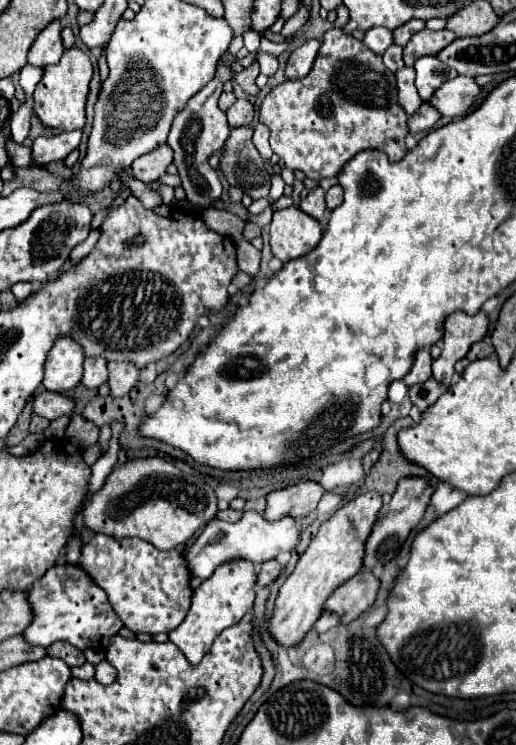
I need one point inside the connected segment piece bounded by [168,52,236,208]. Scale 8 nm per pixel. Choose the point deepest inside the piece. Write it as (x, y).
(191, 149)

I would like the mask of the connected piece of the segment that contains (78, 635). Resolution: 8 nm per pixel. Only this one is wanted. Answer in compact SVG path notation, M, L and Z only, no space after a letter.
M76 564L52 566L38 582L34 582L34 586L28 590L28 598L34 610L34 620L24 630L24 638L30 644L48 648L52 642L62 640L70 642L78 650L92 648L104 652L108 648L110 636L118 634L118 630L122 628L122 622L112 610L106 592L102 592Z

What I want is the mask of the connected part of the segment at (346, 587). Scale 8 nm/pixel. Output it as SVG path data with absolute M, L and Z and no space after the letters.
M362 570L334 590L334 594L326 600L326 608L348 624L376 602L378 590L380 580L370 570Z

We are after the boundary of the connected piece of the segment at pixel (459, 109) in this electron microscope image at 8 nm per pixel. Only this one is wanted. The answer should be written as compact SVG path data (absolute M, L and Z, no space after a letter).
M456 76L454 80L444 82L426 102L430 102L430 106L434 106L440 112L440 116L460 118L470 110L478 92L480 86L474 82L474 78Z

